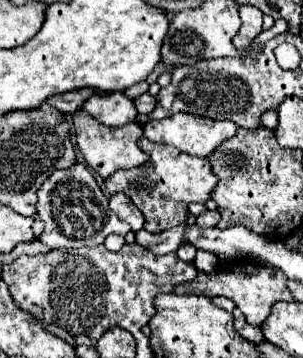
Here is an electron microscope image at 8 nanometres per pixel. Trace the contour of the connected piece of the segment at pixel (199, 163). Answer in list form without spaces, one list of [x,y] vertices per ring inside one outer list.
[[[146,138],[138,140],[138,148],[150,156],[150,168],[140,168],[140,178],[134,182],[116,182],[116,172],[104,180],[106,190],[110,194],[118,194],[124,190],[132,204],[146,216],[146,230],[148,232],[162,232],[166,228],[178,226],[186,222],[186,208],[190,202],[208,202],[210,192],[216,186],[216,176],[210,170],[210,162],[206,158],[194,158],[190,154],[180,152],[174,146],[160,146]]]

